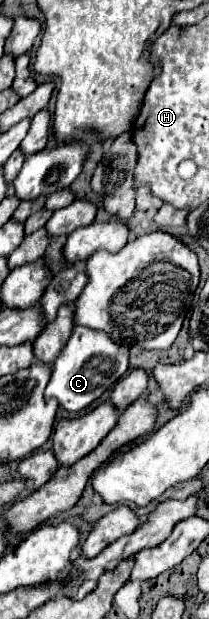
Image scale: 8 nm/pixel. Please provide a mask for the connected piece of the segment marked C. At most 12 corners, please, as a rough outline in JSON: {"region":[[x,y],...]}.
{"region":[[73,328],[45,400],[81,412],[129,368],[103,332]]}

